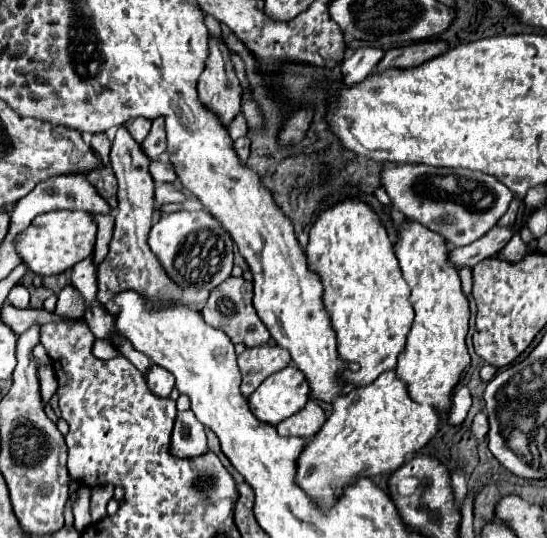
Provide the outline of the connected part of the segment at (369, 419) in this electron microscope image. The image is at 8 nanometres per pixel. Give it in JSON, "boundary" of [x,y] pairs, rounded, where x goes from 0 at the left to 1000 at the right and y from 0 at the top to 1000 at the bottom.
{"boundary":[[[707,688],[686,710],[671,717],[649,717],[634,732],[609,743],[609,766],[601,781],[590,788],[583,807],[572,810],[572,818],[558,829],[558,840],[547,848],[543,896],[572,929],[605,941],[616,918],[623,918],[627,900],[649,896],[667,885],[718,877],[740,859],[744,848],[766,840],[795,810],[803,792],[806,773],[799,770],[799,762],[788,755],[770,755],[759,743],[751,743],[740,710],[726,703],[722,688]]]}

